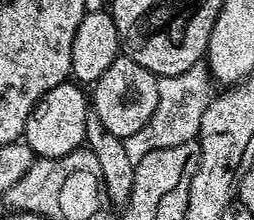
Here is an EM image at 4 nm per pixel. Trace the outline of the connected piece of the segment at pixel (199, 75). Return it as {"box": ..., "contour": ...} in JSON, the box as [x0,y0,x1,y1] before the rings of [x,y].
{"box":[122,64,216,163],"contour":[[[205,64],[188,68],[188,72],[180,72],[176,76],[158,78],[156,112],[152,112],[148,124],[144,124],[140,132],[132,132],[132,136],[122,139],[124,152],[128,152],[131,160],[137,163],[148,156],[148,152],[176,148],[176,144],[195,141],[200,132],[200,120],[204,120],[204,112],[215,93],[214,89],[216,86],[210,77],[210,68]]]}

